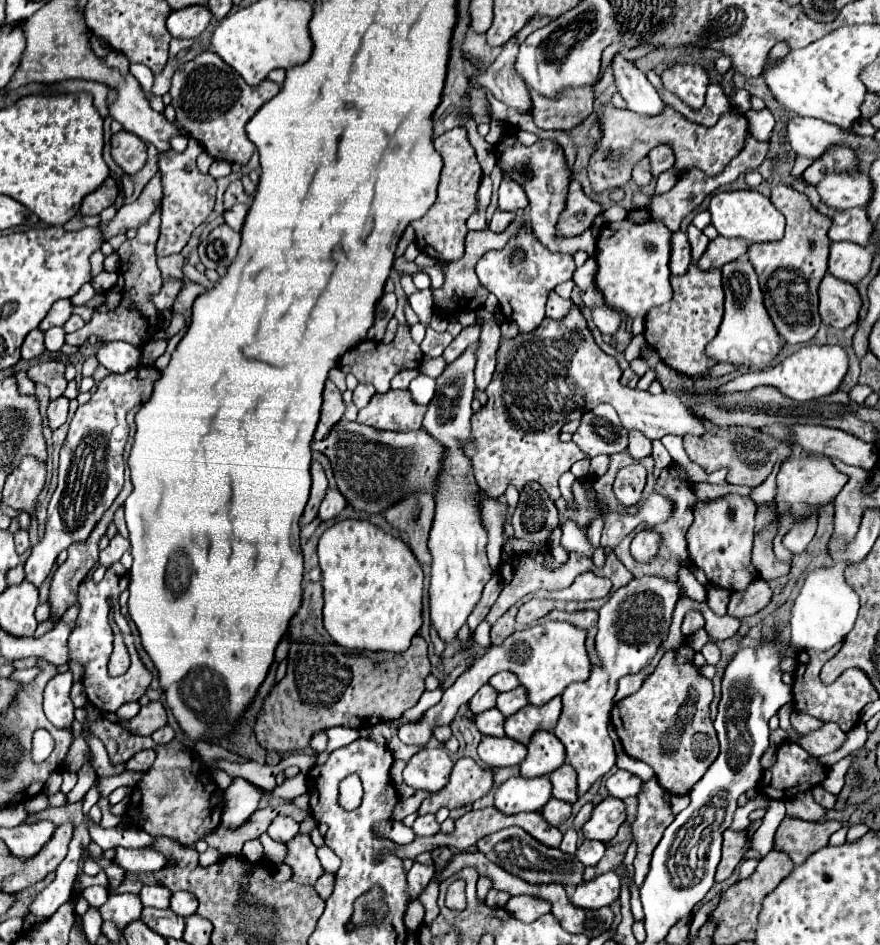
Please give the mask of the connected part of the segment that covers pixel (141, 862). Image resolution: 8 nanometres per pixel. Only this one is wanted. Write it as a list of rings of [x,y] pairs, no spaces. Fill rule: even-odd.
[[[116,848],[116,858],[114,858],[126,872],[136,872],[136,874],[146,874],[146,872],[158,872],[174,860],[166,858],[158,850],[152,848],[140,848],[140,850],[126,850],[126,848]]]

